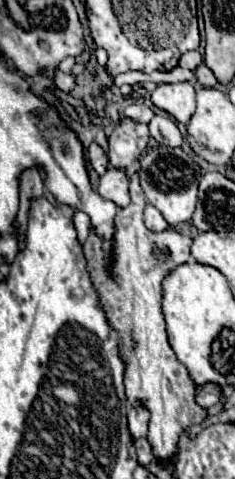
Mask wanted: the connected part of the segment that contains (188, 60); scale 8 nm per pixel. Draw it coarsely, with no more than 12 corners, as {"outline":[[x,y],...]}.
{"outline":[[197,50],[181,56],[179,66],[195,70],[201,62]]}

